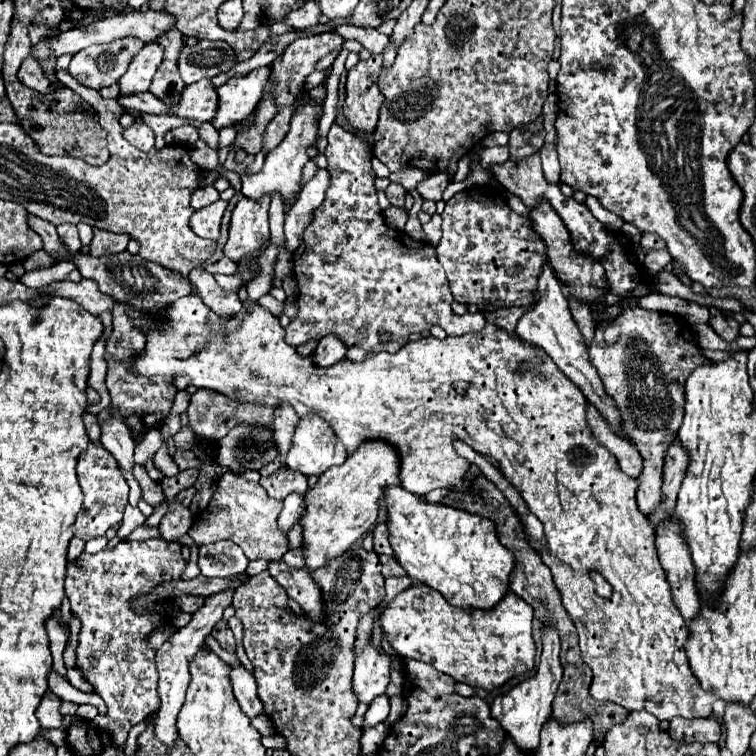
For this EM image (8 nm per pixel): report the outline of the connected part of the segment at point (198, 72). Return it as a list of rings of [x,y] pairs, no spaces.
[[[199,41],[195,47],[187,47],[179,55],[181,79],[191,85],[199,79],[211,79],[217,73],[229,71],[237,65],[235,49],[225,41]]]

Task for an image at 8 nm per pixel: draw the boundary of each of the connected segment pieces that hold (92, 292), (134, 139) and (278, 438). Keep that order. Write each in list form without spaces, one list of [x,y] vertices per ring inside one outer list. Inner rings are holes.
[[[81,279],[75,283],[73,299],[93,315],[101,315],[103,311],[111,311],[115,307],[115,299],[103,295],[93,279]]]
[[[135,121],[131,127],[127,127],[127,129],[123,131],[123,137],[125,137],[131,145],[135,145],[137,149],[141,149],[141,151],[149,151],[149,149],[153,147],[153,143],[155,143],[153,131],[151,131],[145,123],[139,123],[139,121]]]
[[[283,403],[283,407],[275,409],[275,427],[273,427],[273,443],[279,451],[279,461],[285,467],[285,457],[287,451],[291,449],[291,437],[295,435],[295,427],[299,423],[299,417],[295,411],[291,411],[291,407],[287,407],[287,403]]]

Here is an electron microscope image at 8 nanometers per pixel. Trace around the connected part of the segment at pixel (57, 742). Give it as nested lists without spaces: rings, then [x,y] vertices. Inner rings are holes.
[[[41,729],[39,735],[47,737],[55,747],[65,745],[65,729]]]

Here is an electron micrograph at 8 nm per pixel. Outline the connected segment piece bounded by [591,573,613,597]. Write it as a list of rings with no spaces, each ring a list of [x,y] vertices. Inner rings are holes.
[[[591,573],[591,579],[595,581],[595,585],[597,585],[597,595],[601,595],[601,597],[611,597],[611,591],[613,591],[613,587],[603,579],[603,575],[599,575],[599,573]]]

